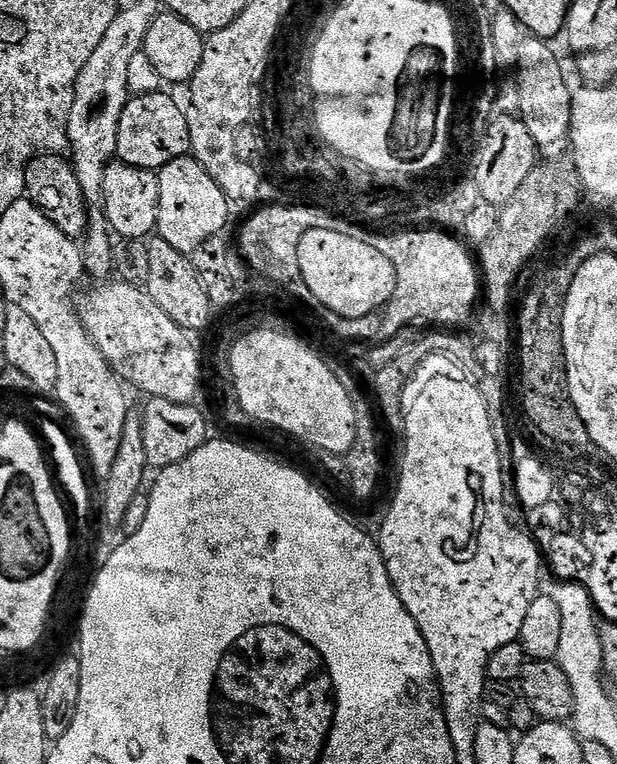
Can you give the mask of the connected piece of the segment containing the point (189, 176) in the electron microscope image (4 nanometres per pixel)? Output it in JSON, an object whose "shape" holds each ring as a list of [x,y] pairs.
{"shape":[[[191,155],[171,160],[159,169],[160,201],[157,208],[155,231],[174,249],[191,254],[207,240],[219,237],[228,216],[230,201],[224,196],[218,183]]]}

